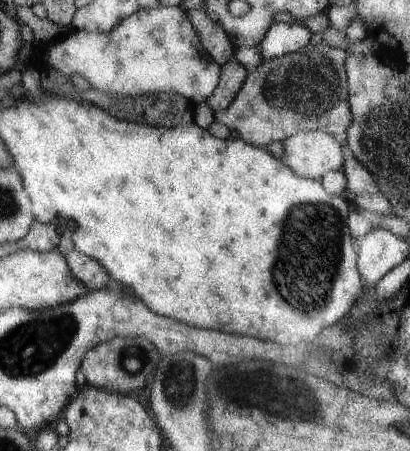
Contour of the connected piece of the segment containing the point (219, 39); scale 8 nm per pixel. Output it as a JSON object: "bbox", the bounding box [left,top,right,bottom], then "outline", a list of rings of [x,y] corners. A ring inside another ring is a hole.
{"bbox":[186,7,233,66],"outline":[[[202,7],[186,11],[194,30],[200,37],[206,54],[220,66],[233,58],[230,39],[220,23],[213,22]]]}

